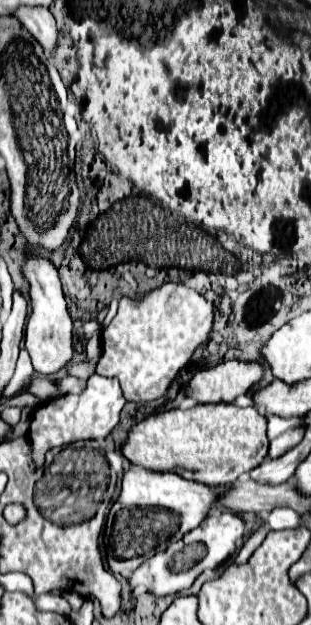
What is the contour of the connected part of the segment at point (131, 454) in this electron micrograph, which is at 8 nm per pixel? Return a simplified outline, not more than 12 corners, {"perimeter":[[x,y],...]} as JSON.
{"perimeter":[[201,403],[133,425],[123,455],[211,487],[267,457],[255,407]]}

